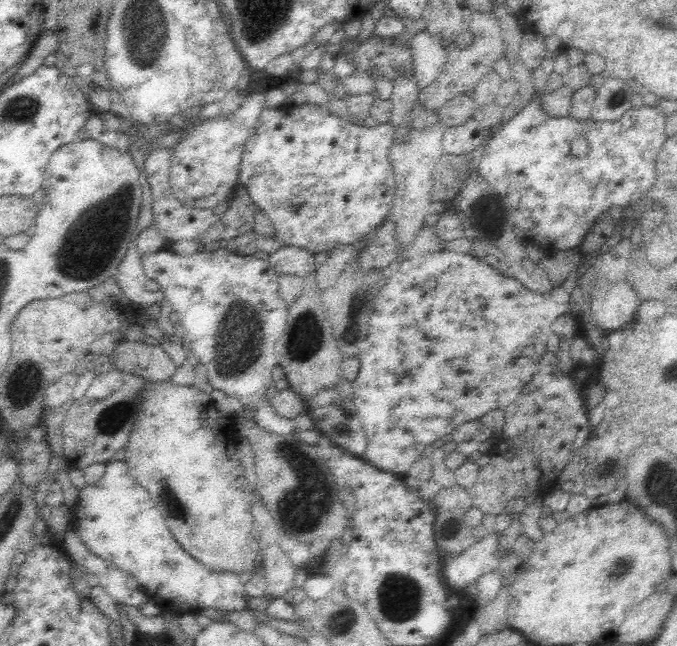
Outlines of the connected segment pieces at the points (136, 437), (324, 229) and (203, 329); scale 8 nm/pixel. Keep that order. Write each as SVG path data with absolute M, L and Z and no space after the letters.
M153 381L147 384L143 394L143 408L130 433L127 446L123 448L130 476L146 486L150 498L166 518L170 532L190 556L206 566L212 566L214 572L237 573L246 577L254 567L258 554L258 530L254 528L256 518L252 518L250 512L253 486L246 482L244 468L238 458L234 464L234 434L240 438L234 418L219 411L209 392L194 384L180 386L171 381Z
M306 102L302 106L288 105L277 109L265 107L261 110L254 134L248 137L244 146L242 158L240 158L242 162L240 162L239 166L238 178L240 180L238 185L242 185L245 188L252 202L268 218L268 229L280 243L286 246L297 246L314 255L325 251L328 252L338 245L351 245L366 237L374 228L378 227L385 220L393 206L395 176L392 167L390 167L390 159L388 159L387 154L388 146L393 142L394 133L395 128L389 122L381 122L379 126L368 128L361 122L339 117L326 105L315 105Z
M220 246L219 249L190 256L160 250L142 256L140 263L146 278L158 282L163 298L178 313L179 330L186 350L192 359L204 365L211 390L246 398L252 394L264 394L274 386L271 370L279 365L276 350L278 338L282 337L285 329L288 306L279 293L279 275L268 261L254 255L240 256Z

